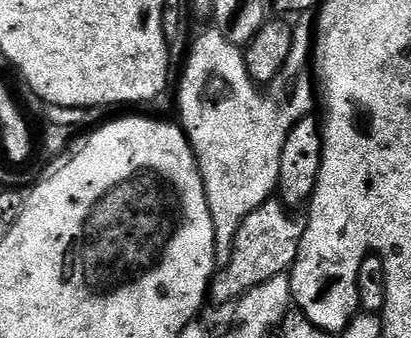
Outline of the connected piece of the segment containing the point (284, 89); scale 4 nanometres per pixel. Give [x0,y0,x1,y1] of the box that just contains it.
[178,25,316,267]

